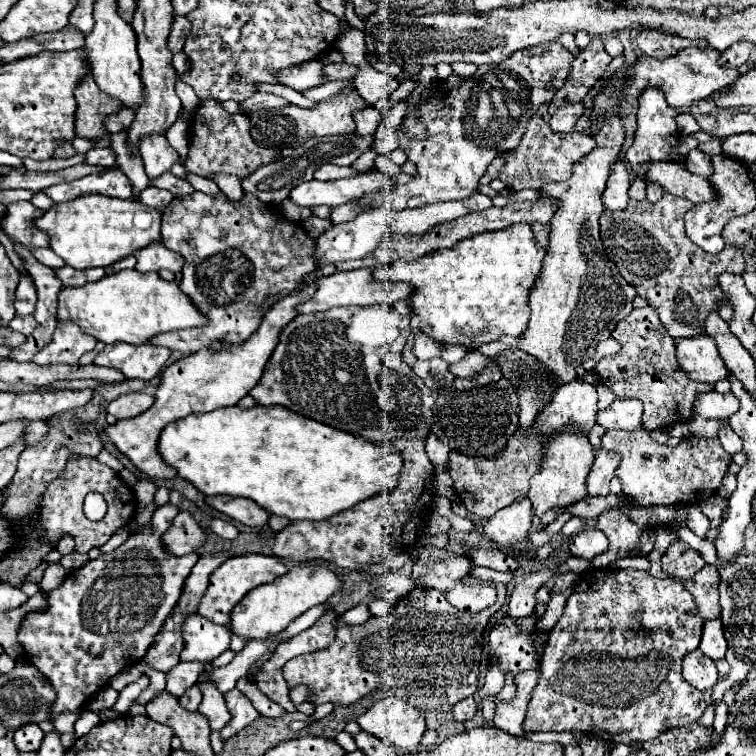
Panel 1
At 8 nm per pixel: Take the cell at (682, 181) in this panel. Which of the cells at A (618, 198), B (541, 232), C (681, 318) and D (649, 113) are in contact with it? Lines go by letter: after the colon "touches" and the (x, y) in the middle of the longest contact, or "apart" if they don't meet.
A: apart
B: apart
C: touches (680, 197)
D: touches (650, 162)

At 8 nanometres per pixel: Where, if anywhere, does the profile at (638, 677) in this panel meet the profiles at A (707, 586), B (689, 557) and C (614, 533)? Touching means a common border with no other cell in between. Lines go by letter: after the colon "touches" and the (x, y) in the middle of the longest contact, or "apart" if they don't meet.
A: touches (694, 600)
B: touches (674, 578)
C: touches (603, 568)

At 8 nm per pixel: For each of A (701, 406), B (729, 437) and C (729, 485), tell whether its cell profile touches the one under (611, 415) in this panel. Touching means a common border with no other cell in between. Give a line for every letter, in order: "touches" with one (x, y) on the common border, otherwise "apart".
A: apart
B: apart
C: apart

